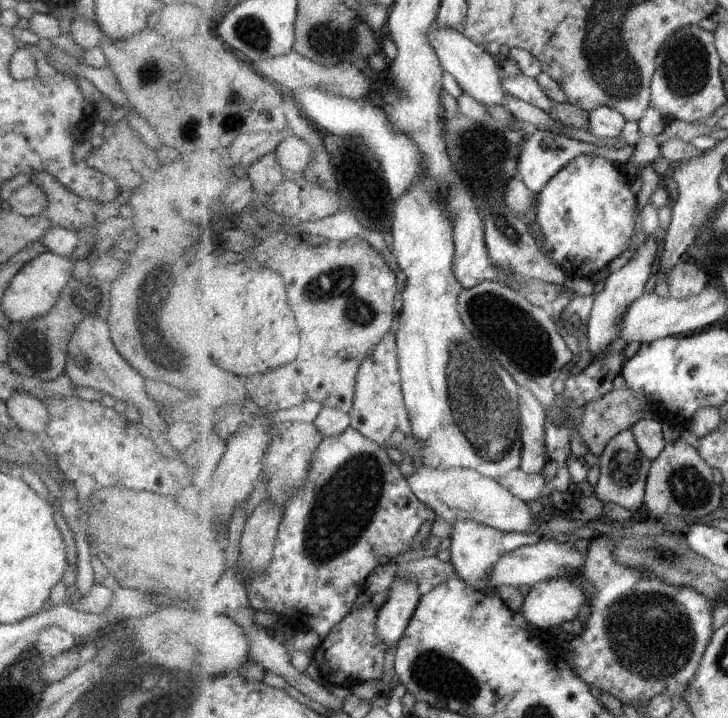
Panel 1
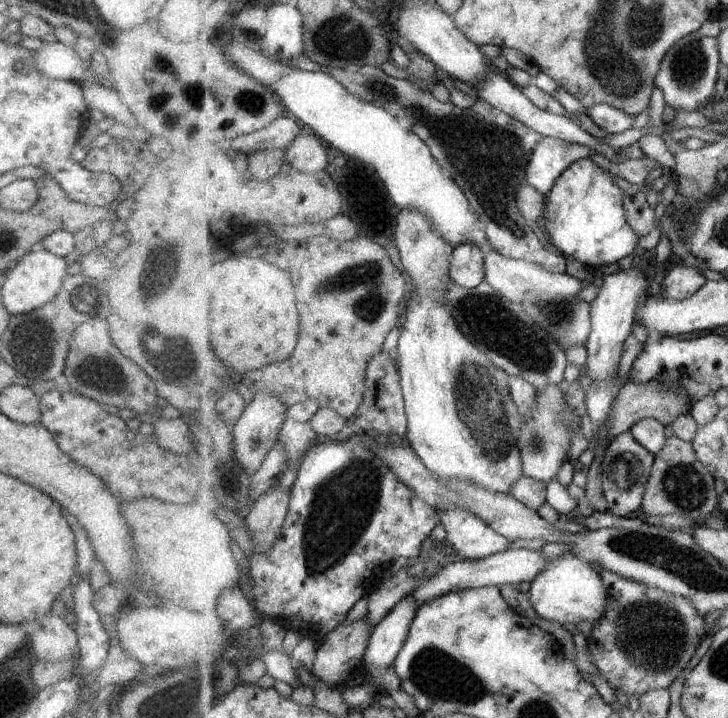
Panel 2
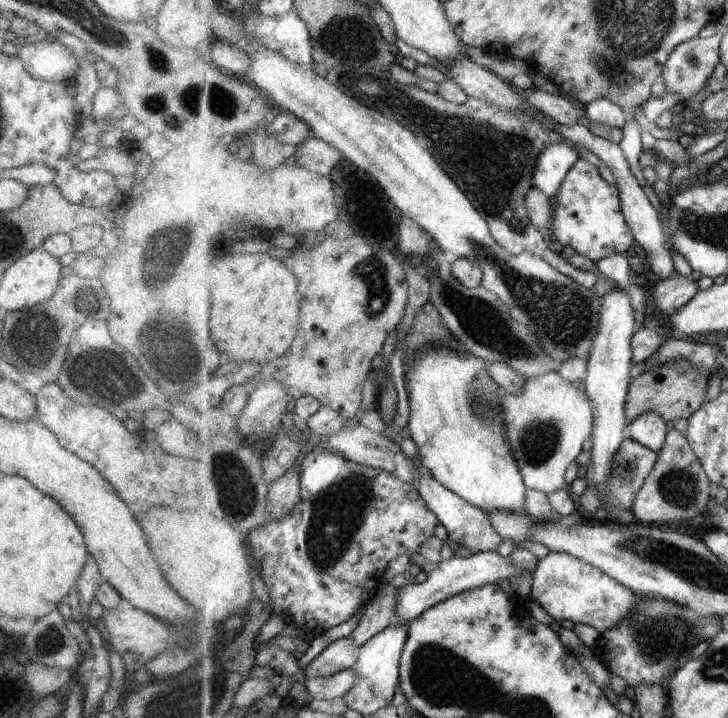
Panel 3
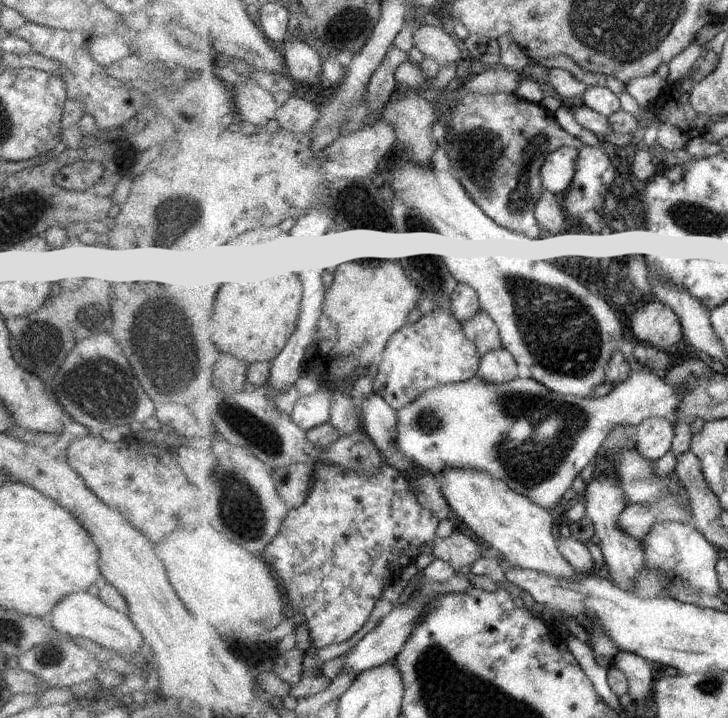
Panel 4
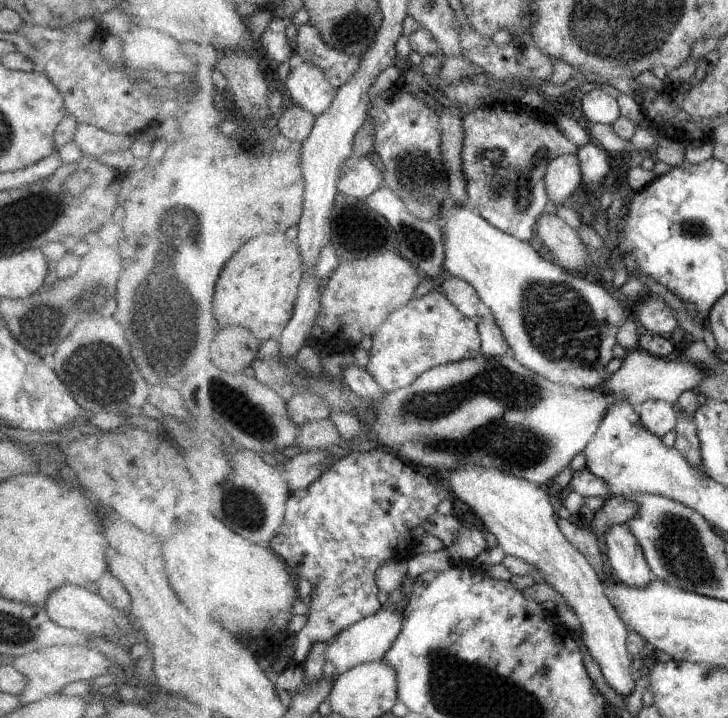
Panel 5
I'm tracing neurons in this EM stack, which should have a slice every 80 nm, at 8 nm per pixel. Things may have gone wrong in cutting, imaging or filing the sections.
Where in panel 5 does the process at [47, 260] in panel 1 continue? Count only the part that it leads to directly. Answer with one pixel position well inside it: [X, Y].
[15, 276]

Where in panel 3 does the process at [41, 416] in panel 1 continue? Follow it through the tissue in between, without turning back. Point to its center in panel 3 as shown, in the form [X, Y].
[5, 398]

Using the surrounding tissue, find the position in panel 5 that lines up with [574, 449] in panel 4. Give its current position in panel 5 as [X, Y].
[574, 432]

